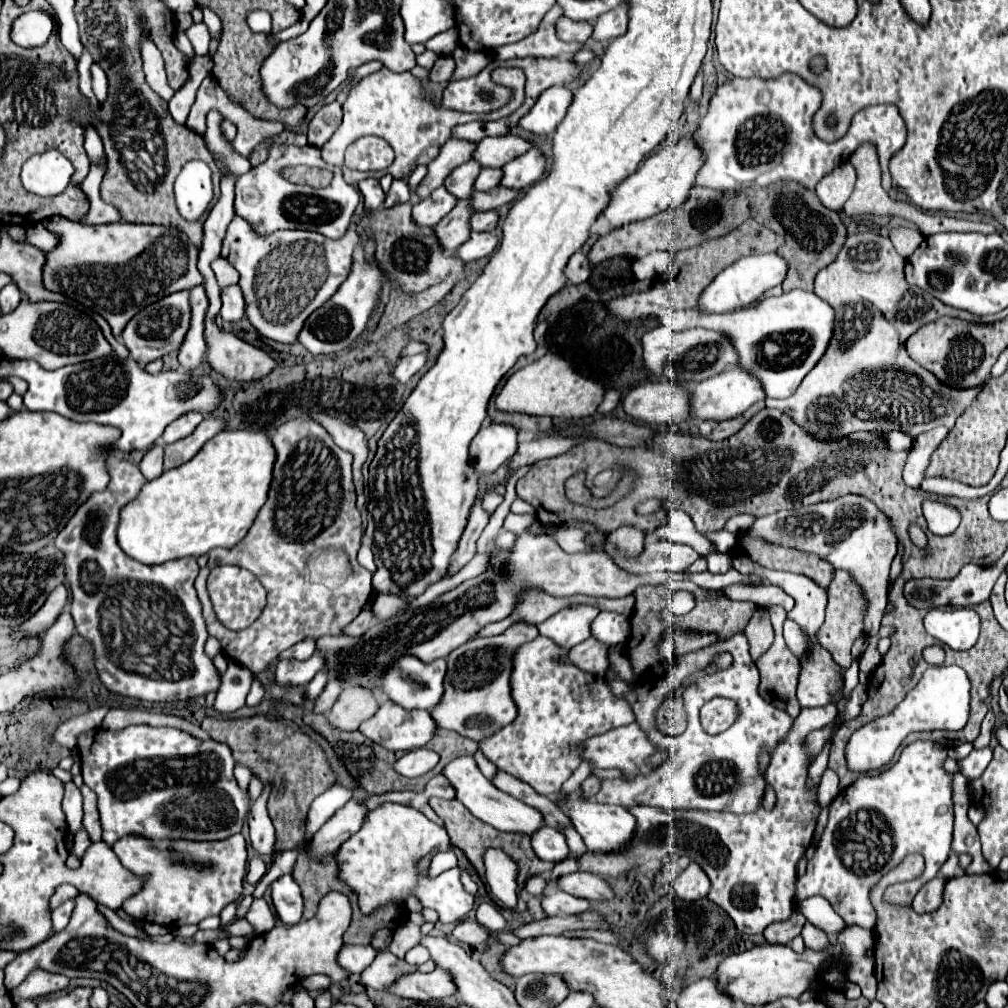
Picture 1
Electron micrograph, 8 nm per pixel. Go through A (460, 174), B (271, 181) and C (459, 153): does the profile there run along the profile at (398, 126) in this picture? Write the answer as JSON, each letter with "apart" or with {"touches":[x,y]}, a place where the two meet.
{"A":"apart","B":{"touches":[335,165]},"C":{"touches":[438,151]}}

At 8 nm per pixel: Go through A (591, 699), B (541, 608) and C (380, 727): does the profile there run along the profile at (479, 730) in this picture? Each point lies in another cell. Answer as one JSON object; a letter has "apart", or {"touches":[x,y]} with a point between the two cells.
{"A":{"touches":[510,691]},"B":{"touches":[508,628]},"C":{"touches":[434,719]}}

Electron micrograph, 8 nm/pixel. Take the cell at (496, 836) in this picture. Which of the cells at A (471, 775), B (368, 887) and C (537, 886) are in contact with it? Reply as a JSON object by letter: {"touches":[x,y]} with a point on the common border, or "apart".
{"A":{"touches":[480,819]},"B":{"touches":[447,833]},"C":{"touches":[532,875]}}

